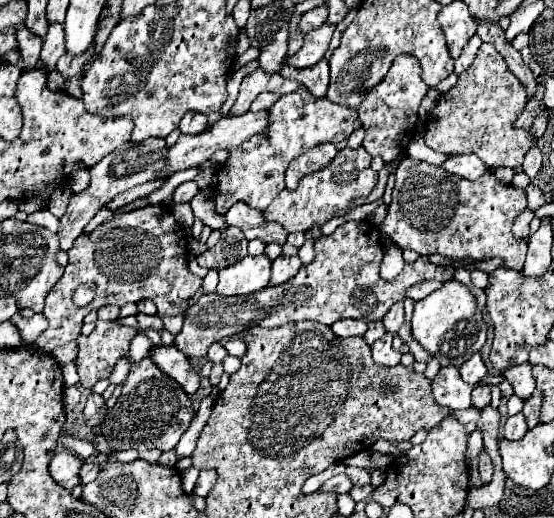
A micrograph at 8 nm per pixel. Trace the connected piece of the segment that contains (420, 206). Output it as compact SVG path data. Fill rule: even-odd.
M404 158L396 168L396 186L392 192L392 204L388 206L388 214L382 220L380 230L402 250L414 250L418 254L442 254L454 262L460 262L464 258L474 258L474 260L502 258L506 260L506 268L522 270L526 260L526 240L514 238L512 222L524 210L526 210L524 190L496 180L494 172L488 172L482 178L470 182L454 174L448 174L440 166Z

